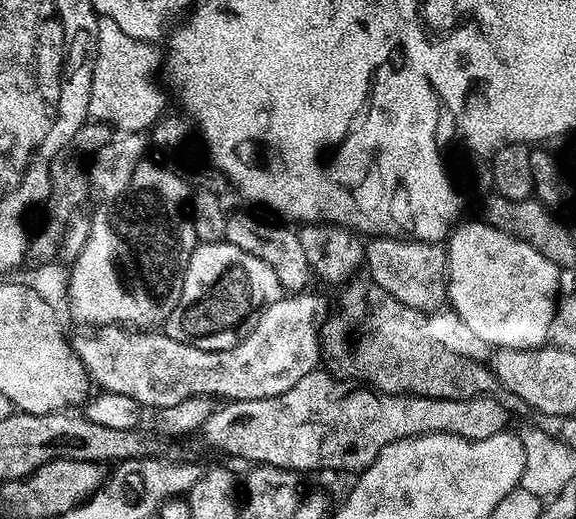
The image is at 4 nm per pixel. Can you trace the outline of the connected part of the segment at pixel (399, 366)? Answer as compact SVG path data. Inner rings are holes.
M372 295L372 315L368 315L368 327L364 327L364 339L360 339L360 343L356 343L352 351L344 347L344 351L336 351L336 355L328 355L322 361L323 366L328 374L337 380L357 379L355 381L357 384L367 385L377 391L395 395L417 395L431 399L473 399L475 395L498 396L500 404L513 416L529 414L528 403L522 401L522 397L502 390L500 380L483 362L458 357L458 353L450 353L450 349L446 349L446 345L442 345L442 341L434 337L428 320L427 314L402 304L394 297L380 299L380 295Z

